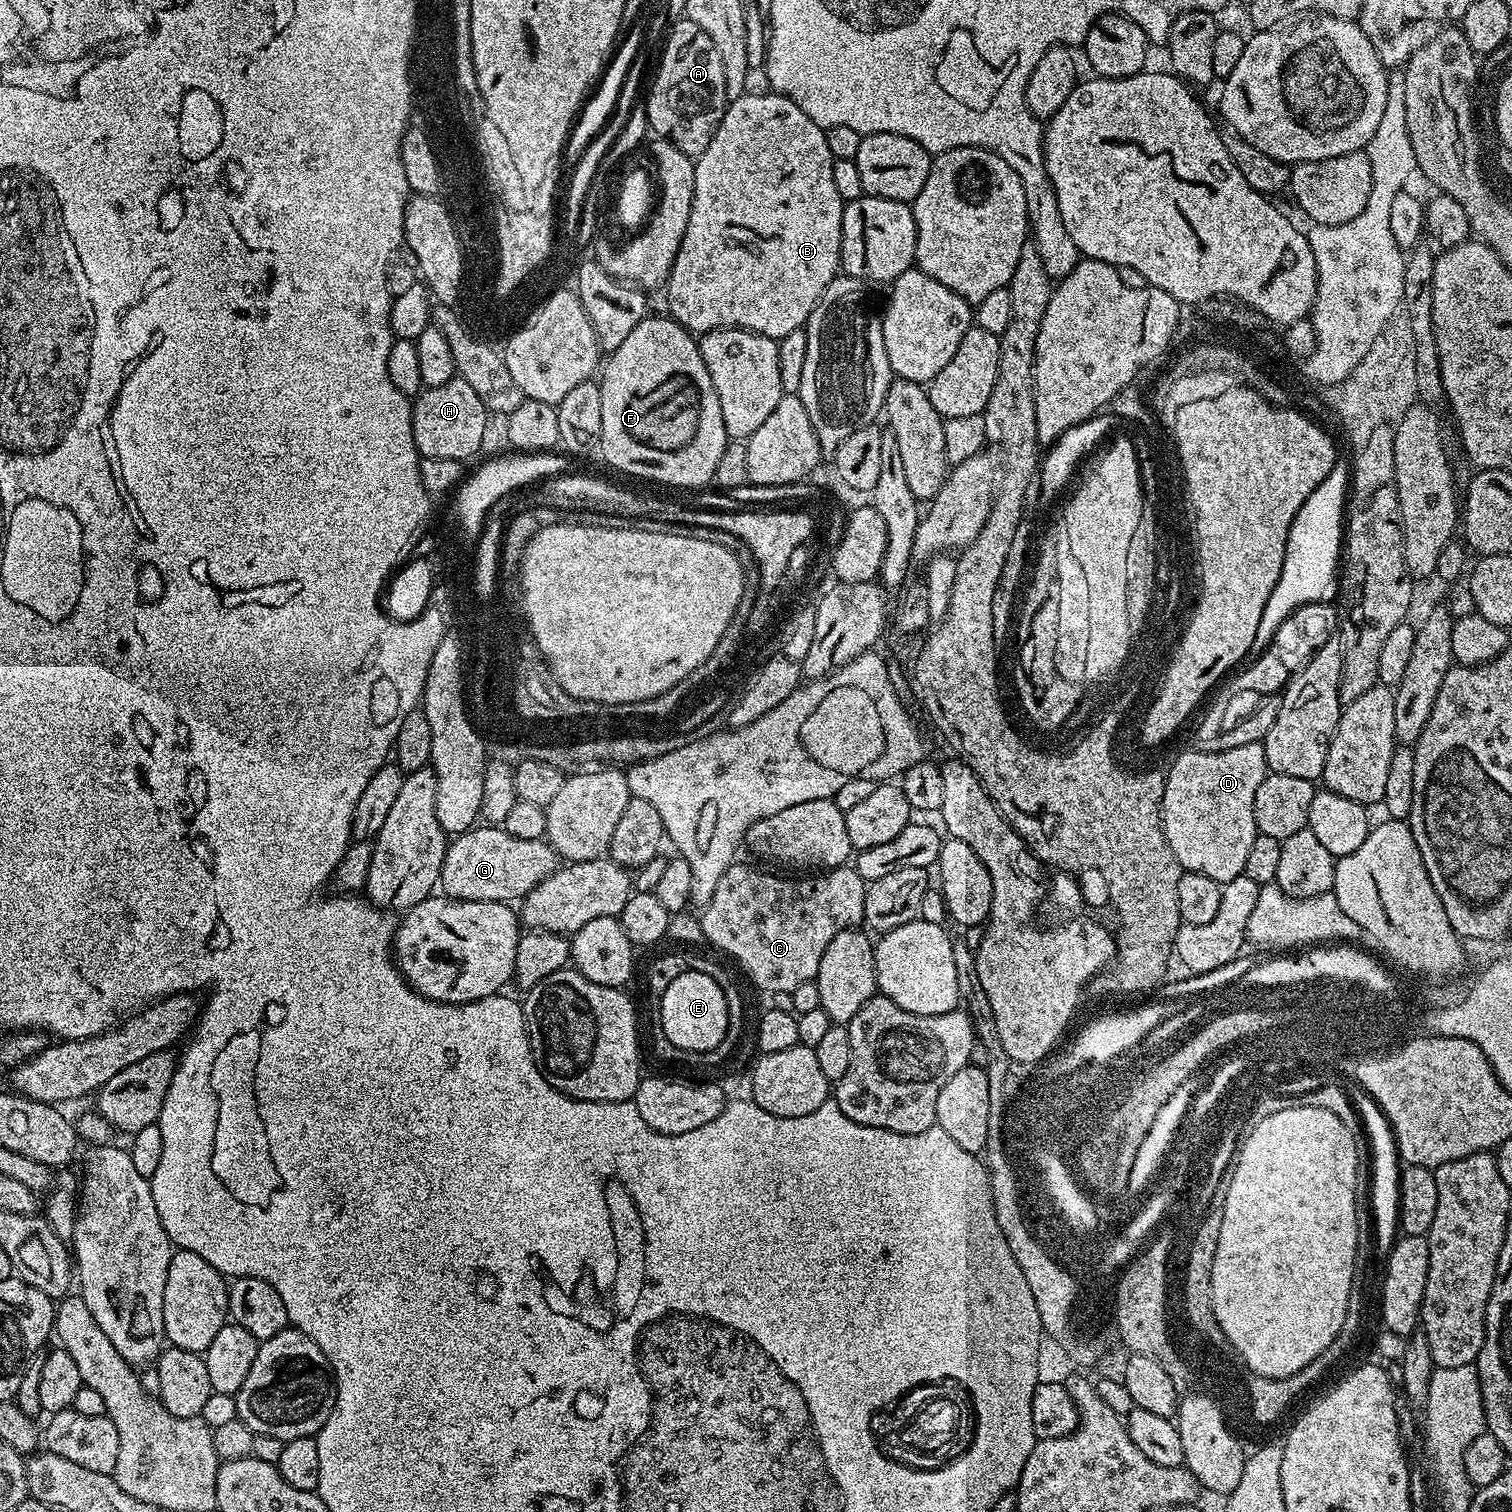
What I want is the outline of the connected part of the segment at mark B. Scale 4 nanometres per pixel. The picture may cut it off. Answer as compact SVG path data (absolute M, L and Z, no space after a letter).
M771 90L763 91L749 91L731 101L724 109L724 117L716 127L716 133L710 138L710 146L706 146L704 153L694 160L694 206L690 210L690 222L686 222L686 234L682 238L682 246L678 246L678 254L674 258L674 266L666 285L667 315L693 334L703 334L715 328L744 328L748 332L757 332L779 342L783 336L790 334L790 330L798 330L807 325L814 306L820 301L820 295L841 271L842 214L846 201L838 194L838 190L834 190L833 159L830 146L826 146L826 131L819 128L809 116L802 114L800 107L790 102L790 98Z

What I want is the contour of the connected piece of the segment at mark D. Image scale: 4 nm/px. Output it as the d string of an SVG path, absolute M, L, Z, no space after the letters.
M1264 745L1237 746L1225 752L1187 751L1166 768L1162 809L1166 842L1174 850L1174 858L1178 858L1183 871L1206 874L1206 878L1214 878L1223 886L1244 875L1246 857L1257 834L1254 794L1258 794L1258 786L1262 786L1269 773Z

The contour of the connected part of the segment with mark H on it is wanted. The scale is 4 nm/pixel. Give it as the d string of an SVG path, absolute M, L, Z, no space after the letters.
M453 378L442 386L425 387L410 404L410 431L414 446L426 459L446 458L468 462L484 444L488 419L490 413L487 406L474 394L473 387L459 378Z

